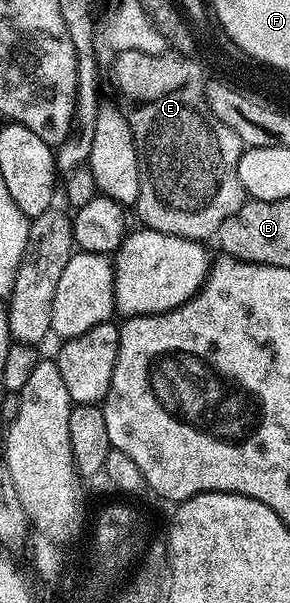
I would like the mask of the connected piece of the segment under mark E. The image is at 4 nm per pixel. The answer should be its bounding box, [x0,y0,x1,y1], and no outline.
[111,51,246,243]

